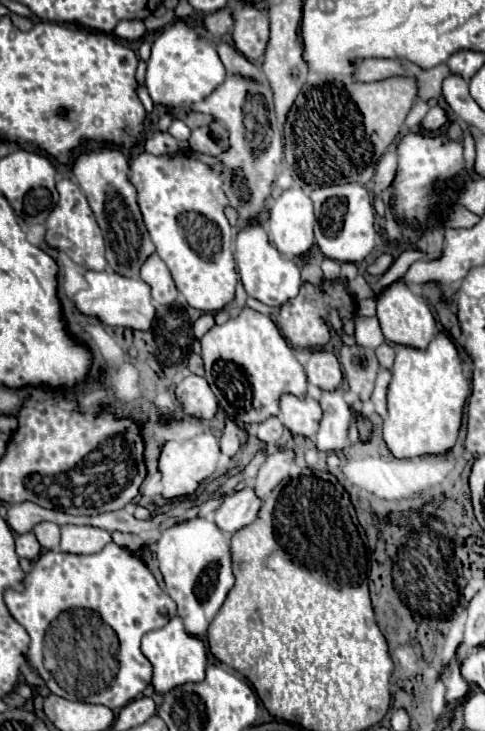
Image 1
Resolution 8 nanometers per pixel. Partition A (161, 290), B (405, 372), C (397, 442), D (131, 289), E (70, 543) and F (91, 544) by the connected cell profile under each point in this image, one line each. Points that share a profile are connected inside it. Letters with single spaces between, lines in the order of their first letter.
A
B C
D
E F

